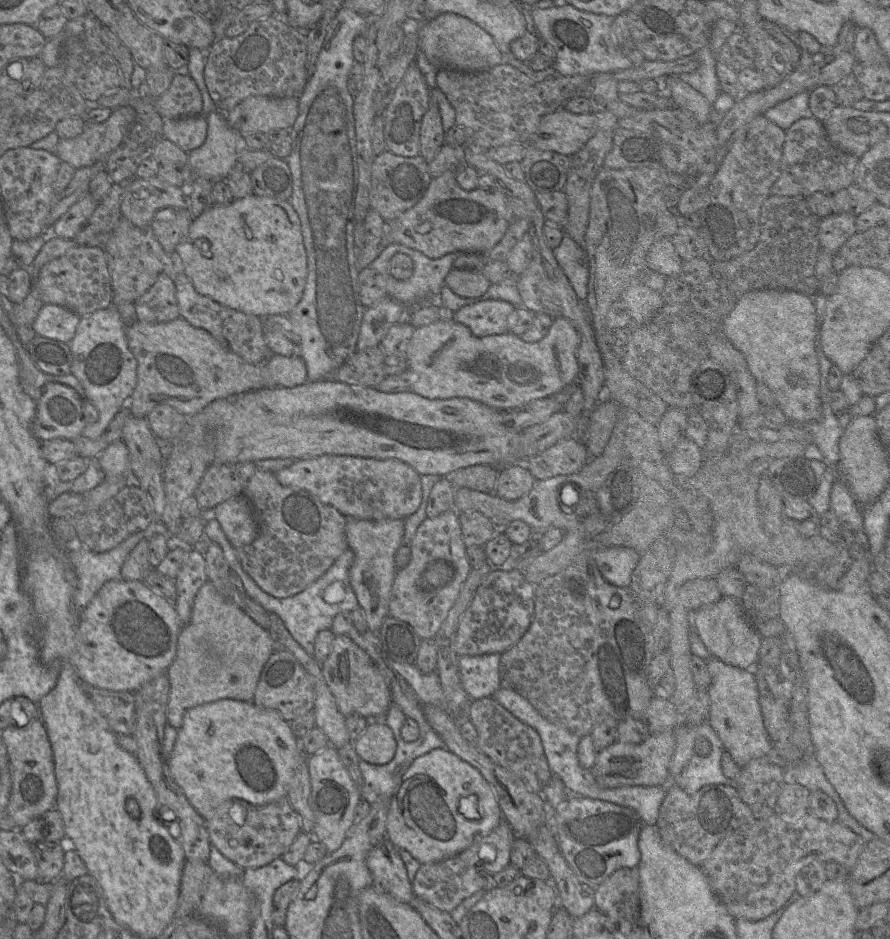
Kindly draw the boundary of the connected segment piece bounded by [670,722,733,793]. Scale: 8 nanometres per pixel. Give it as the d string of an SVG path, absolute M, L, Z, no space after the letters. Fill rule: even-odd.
M709 722L697 725L697 738L698 736L704 736L710 741L710 754L705 757L695 754L680 775L671 777L670 774L670 782L688 793L695 793L712 784L733 784L733 781L723 774L721 758L724 747Z

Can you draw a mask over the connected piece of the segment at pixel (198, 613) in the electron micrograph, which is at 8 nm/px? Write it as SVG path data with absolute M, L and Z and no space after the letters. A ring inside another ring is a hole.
M207 581L197 592L189 622L183 625L177 642L173 663L167 670L170 694L167 723L179 729L187 710L223 699L252 702L261 671L274 652L268 631L254 622L241 608L226 599Z

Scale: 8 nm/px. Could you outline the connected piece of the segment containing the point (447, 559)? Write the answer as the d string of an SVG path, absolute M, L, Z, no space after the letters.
M453 508L437 517L427 517L409 546L410 561L395 574L389 615L408 623L421 639L435 638L472 570L462 539L459 513Z

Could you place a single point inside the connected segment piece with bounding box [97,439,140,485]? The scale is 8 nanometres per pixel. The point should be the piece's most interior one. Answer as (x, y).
(114, 460)

